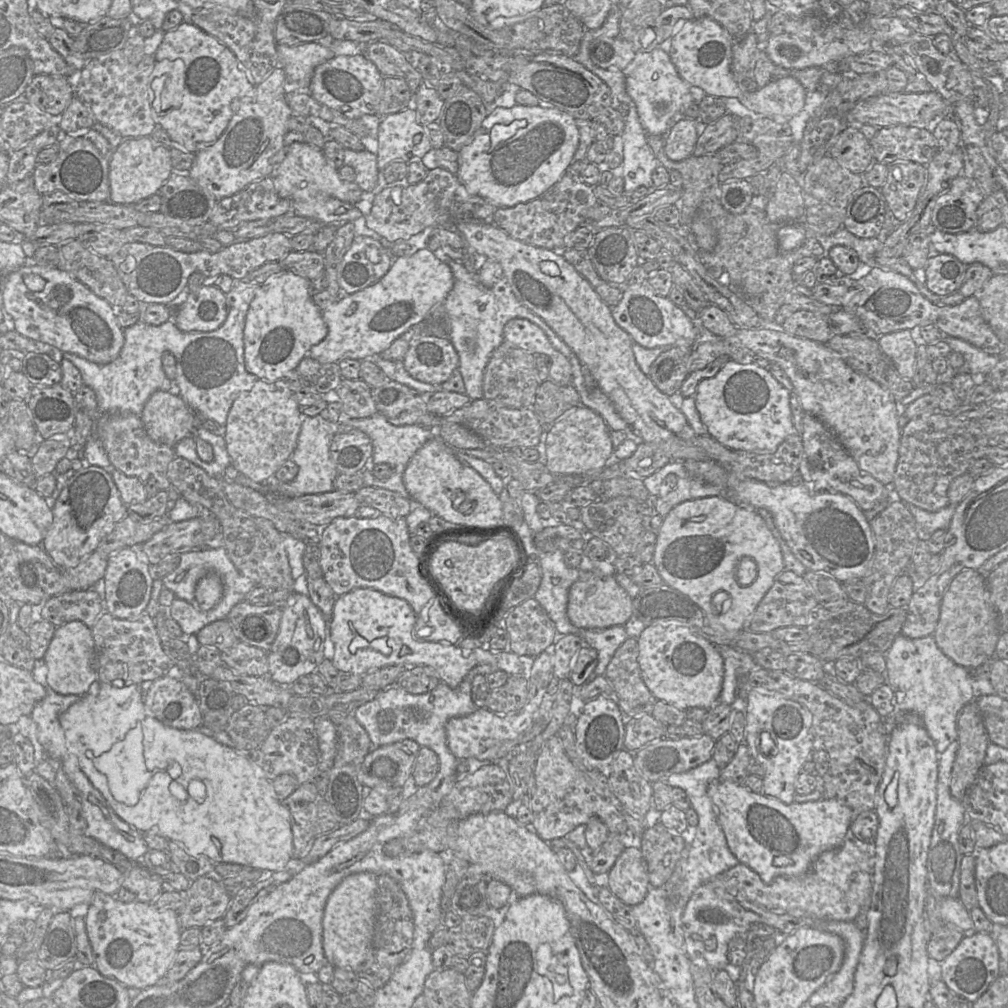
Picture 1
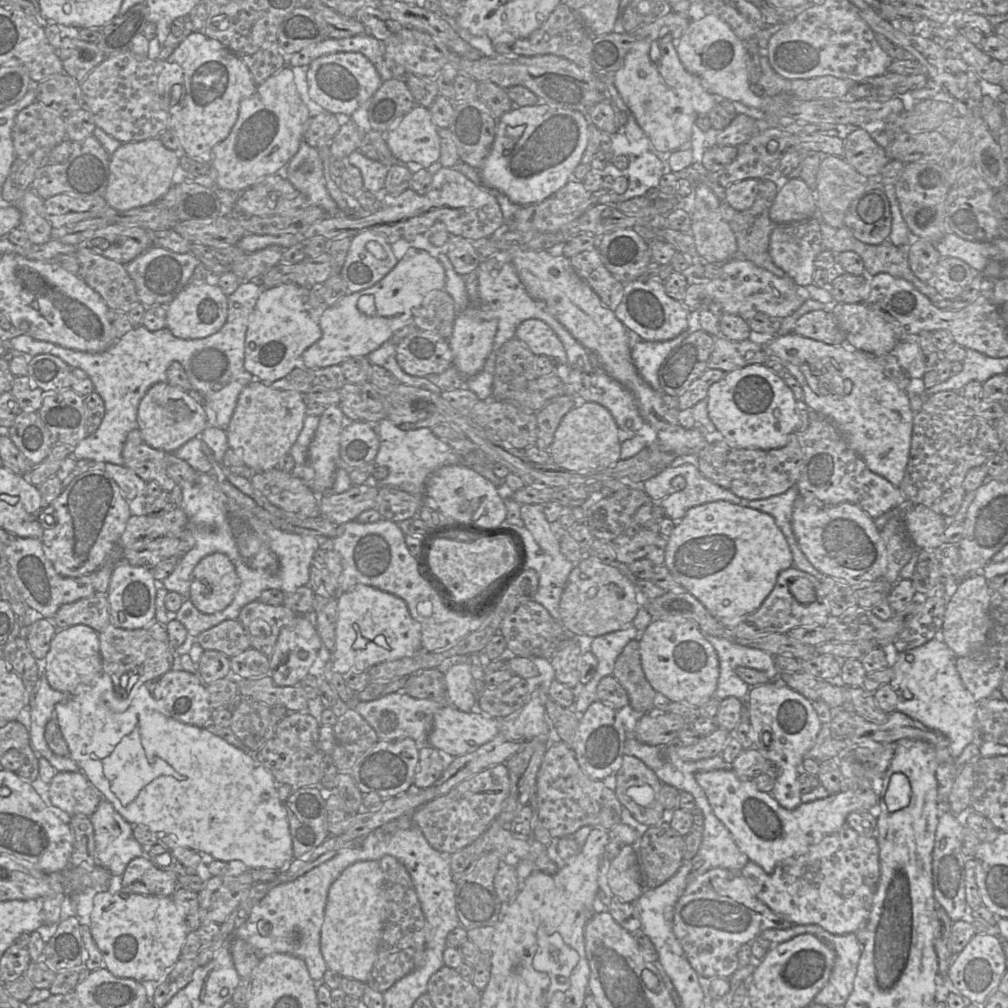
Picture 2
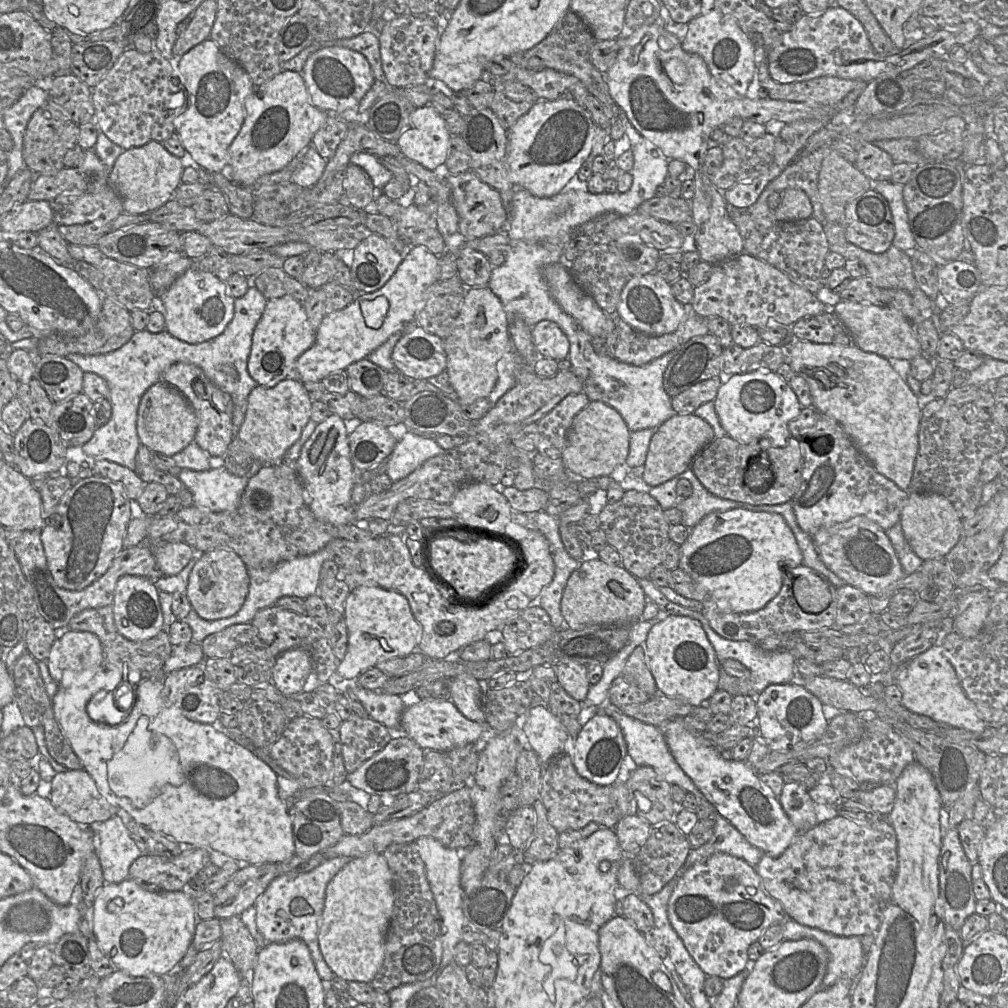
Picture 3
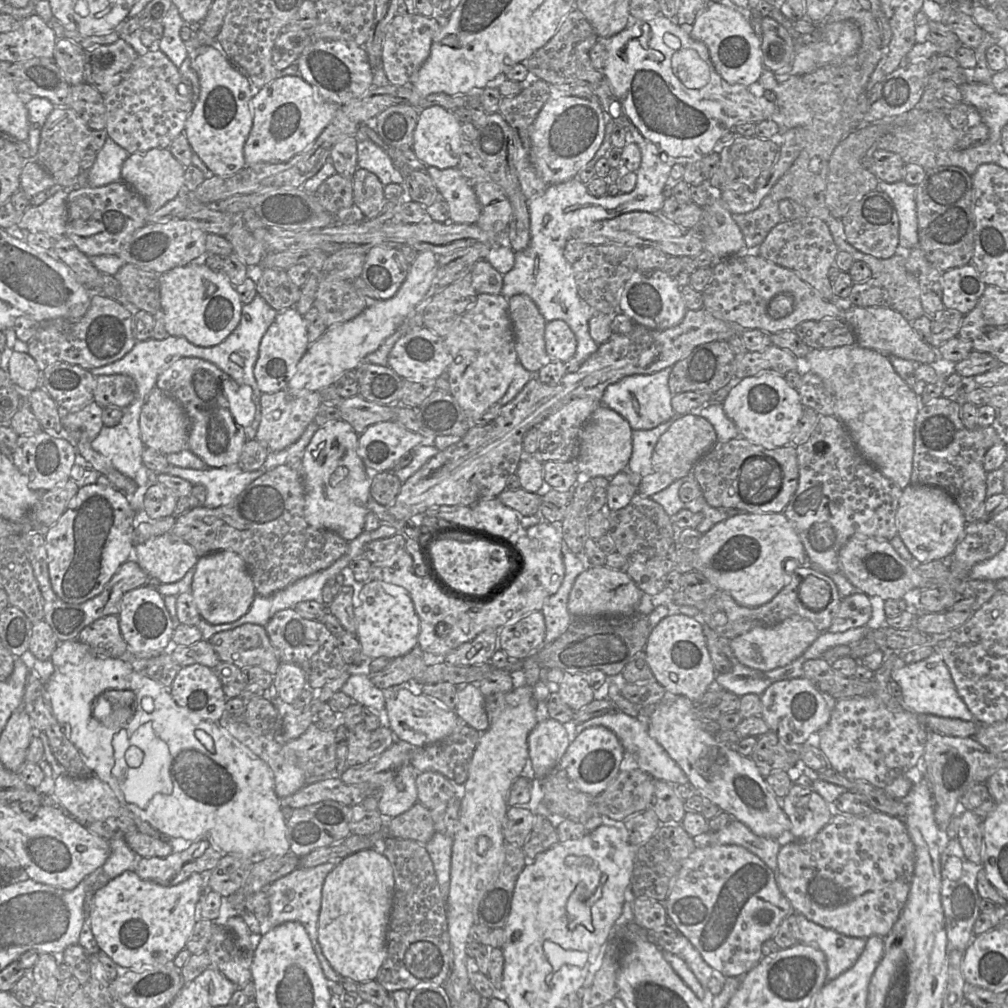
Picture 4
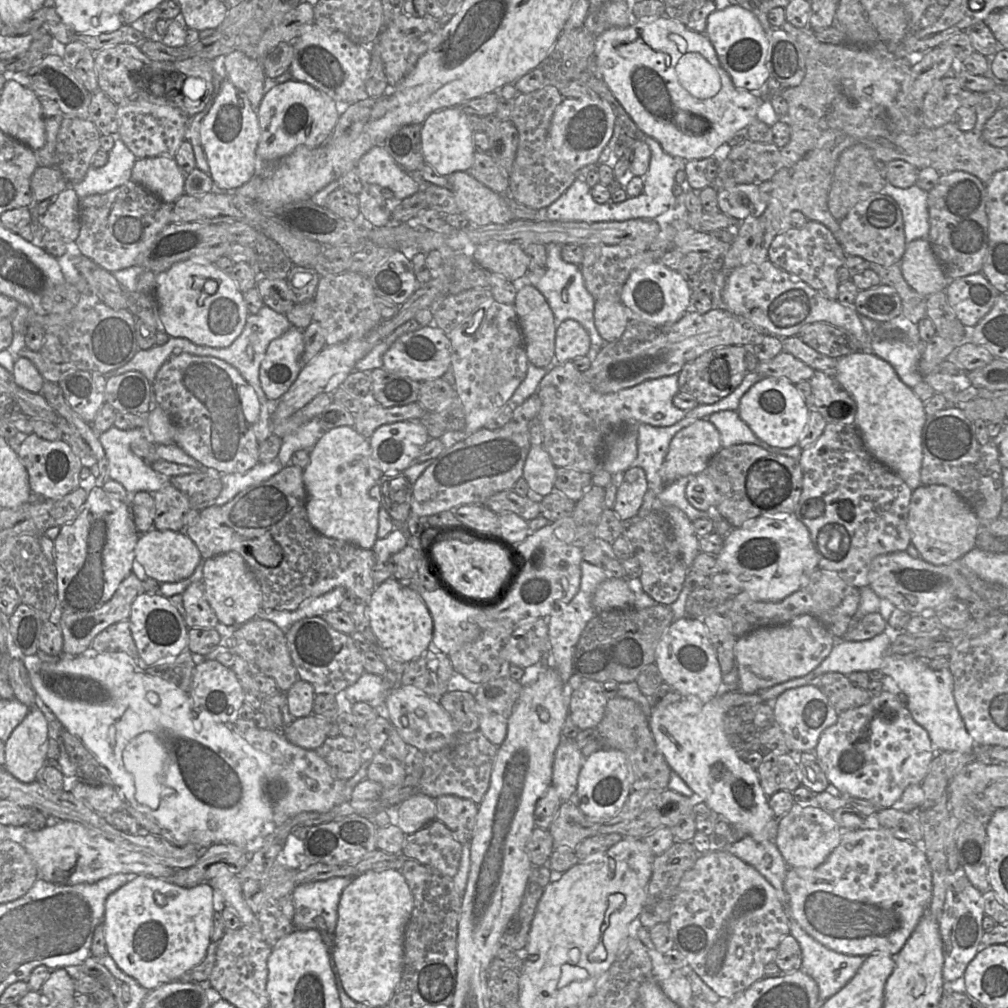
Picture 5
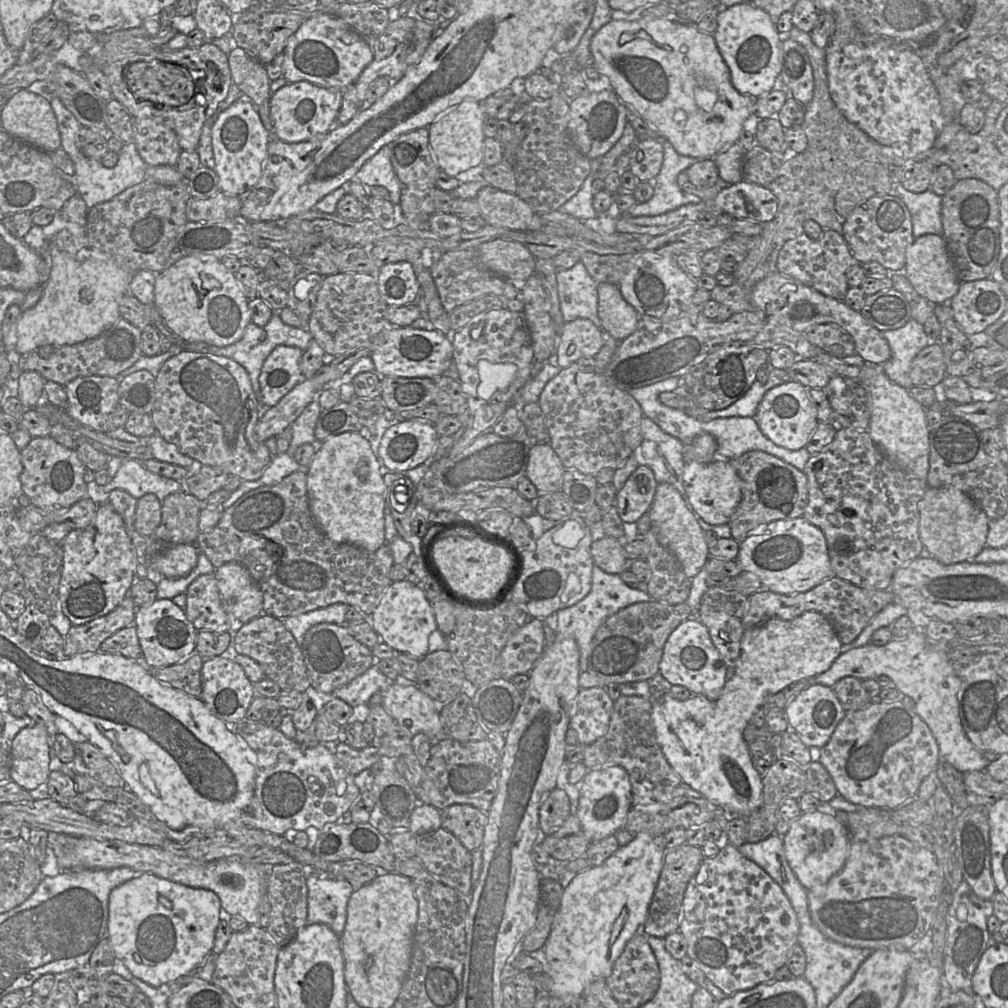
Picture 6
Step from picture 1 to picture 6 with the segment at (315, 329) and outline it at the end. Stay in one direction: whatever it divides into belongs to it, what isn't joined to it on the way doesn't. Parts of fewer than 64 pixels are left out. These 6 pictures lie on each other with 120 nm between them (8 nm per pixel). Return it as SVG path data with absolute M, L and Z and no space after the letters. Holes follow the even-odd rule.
M278 345L264 361L259 384L266 408L276 405L304 378L301 372L302 353L298 347Z

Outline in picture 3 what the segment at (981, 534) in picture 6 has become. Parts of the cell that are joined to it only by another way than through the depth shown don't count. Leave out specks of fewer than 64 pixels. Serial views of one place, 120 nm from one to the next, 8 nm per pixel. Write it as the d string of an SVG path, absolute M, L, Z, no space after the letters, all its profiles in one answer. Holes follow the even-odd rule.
M909 492L900 512L900 524L908 544L922 559L944 558L962 536L959 512L942 494L935 492Z

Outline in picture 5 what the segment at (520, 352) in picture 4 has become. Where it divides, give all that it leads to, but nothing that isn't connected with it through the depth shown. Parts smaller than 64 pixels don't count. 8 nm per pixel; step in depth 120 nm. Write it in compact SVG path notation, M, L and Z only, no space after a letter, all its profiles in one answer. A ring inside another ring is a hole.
M521 281L514 301L528 361L546 367L555 356L556 318L543 294Z

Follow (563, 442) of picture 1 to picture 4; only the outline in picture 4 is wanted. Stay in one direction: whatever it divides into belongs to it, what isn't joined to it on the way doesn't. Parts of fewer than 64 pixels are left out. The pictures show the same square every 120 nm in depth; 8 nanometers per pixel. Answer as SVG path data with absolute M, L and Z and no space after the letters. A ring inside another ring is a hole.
M603 404L598 406L581 431L580 452L575 460L577 471L589 478L612 478L622 472L632 455L632 432L629 422L620 413Z

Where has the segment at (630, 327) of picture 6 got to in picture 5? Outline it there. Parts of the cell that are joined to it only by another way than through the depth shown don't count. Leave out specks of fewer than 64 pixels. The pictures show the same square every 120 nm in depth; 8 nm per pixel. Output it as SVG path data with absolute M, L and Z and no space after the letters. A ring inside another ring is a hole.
M599 299L595 301L594 323L600 336L607 342L618 340L632 315L621 301Z

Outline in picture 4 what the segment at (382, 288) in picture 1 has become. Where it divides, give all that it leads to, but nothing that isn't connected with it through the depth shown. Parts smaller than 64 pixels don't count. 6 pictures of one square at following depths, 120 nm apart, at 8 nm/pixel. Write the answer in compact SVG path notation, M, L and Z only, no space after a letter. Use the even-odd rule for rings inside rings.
M431 251L419 252L414 262L409 266L405 281L393 297L386 300L379 299L373 306L366 307L353 319L327 327L324 334L309 345L307 351L298 362L296 372L288 383L288 389L291 392L299 390L319 391L324 387L331 386L348 371L355 371L368 354L377 350L380 345L395 332L401 323L416 313L417 305L429 290L432 280L436 275L437 266L438 257L434 253Z

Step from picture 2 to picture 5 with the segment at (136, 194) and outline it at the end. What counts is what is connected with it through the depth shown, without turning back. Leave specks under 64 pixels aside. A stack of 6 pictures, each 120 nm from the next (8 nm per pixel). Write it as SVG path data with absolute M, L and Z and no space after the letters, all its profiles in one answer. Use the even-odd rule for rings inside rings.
M169 156L137 159L131 173L131 181L166 203L174 203L184 194L185 177L174 158Z

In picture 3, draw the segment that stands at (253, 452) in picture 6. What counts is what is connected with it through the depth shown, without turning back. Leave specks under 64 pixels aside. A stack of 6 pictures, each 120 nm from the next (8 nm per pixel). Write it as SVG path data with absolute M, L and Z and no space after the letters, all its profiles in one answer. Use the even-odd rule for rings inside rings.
M177 363L164 373L162 381L175 387L190 403L198 426L194 442L212 458L224 457L232 442L232 414L234 405L229 394L215 386L204 372L193 364Z

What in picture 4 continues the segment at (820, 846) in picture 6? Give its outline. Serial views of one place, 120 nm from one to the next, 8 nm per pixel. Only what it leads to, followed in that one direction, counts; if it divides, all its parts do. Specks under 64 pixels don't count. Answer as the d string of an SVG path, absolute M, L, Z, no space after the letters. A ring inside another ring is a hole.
M797 783L781 800L781 807L791 823L790 838L798 841L812 839L833 817L819 794Z

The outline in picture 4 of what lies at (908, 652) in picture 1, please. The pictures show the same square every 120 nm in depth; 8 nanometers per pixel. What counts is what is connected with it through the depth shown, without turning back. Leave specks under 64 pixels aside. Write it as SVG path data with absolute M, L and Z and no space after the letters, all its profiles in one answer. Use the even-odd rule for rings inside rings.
M934 651L924 660L893 669L891 675L902 689L903 705L915 714L932 714L944 718L975 721L973 714L958 694L950 670L941 653Z

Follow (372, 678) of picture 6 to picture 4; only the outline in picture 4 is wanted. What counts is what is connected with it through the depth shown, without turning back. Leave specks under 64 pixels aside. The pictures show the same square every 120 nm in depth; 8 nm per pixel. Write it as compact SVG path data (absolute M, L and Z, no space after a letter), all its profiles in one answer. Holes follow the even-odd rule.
M353 673L342 687L342 692L373 713L386 709L384 692L371 682L369 675Z

